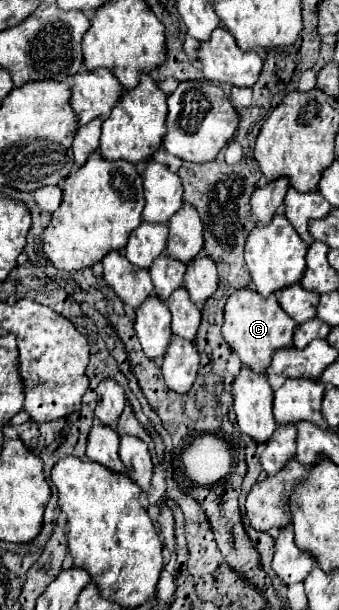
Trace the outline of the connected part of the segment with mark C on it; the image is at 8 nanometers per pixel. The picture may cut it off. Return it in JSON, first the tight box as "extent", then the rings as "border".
{"extent":[222,288,296,372],"border":[[[238,288],[228,296],[224,308],[224,326],[222,326],[224,340],[230,344],[232,350],[238,352],[242,364],[250,366],[254,372],[264,372],[270,366],[276,348],[292,346],[294,328],[296,322],[280,308],[276,294],[264,298],[250,288]]]}

